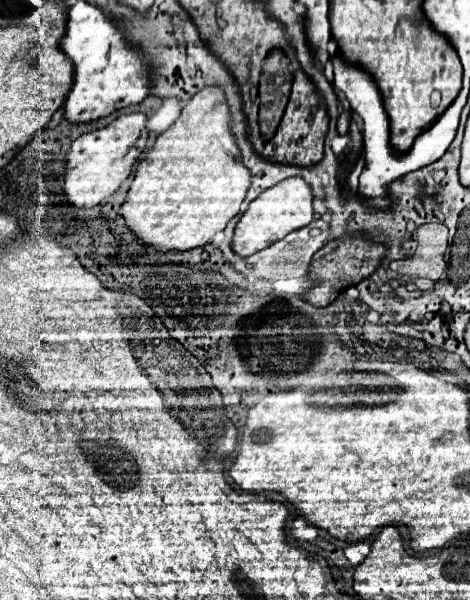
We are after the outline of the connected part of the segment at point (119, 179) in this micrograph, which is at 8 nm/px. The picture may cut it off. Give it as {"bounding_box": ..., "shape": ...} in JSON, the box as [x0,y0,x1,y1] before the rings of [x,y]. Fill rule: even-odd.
{"bounding_box":[64,112,148,208],"shape":[[[132,112],[122,114],[116,120],[112,120],[108,126],[90,130],[80,134],[66,156],[68,168],[66,168],[66,184],[64,192],[68,196],[68,202],[76,208],[92,208],[100,202],[104,202],[106,196],[114,194],[122,182],[130,176],[136,160],[144,154],[146,142],[148,142],[148,128],[146,128],[146,114]]]}

